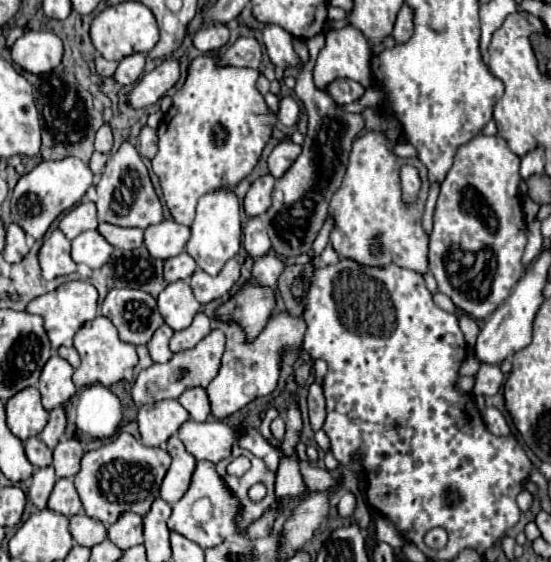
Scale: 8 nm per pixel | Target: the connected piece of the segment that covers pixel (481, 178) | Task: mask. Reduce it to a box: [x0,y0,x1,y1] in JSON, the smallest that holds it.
[428,135,526,321]

